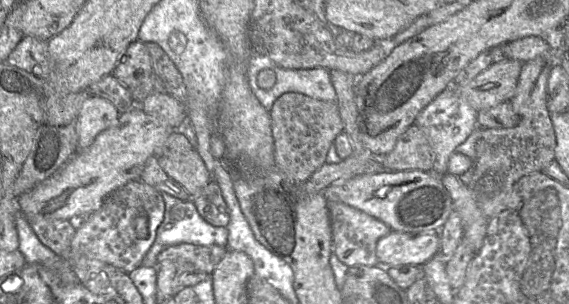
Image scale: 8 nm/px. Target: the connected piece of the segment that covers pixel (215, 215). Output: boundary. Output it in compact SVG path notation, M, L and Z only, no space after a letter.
M211 181L198 197L194 197L194 205L209 224L216 227L227 227L229 224L229 210L215 181Z

